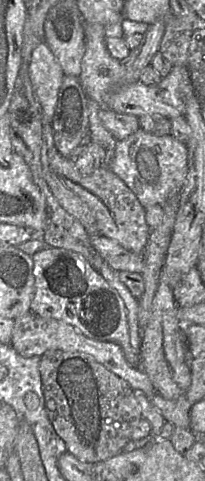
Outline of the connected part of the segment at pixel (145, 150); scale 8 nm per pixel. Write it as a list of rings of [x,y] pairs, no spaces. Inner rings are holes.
[[[140,128],[124,140],[117,141],[110,169],[136,195],[144,208],[165,203],[172,192],[183,189],[188,165],[188,148],[171,134],[156,136]]]

